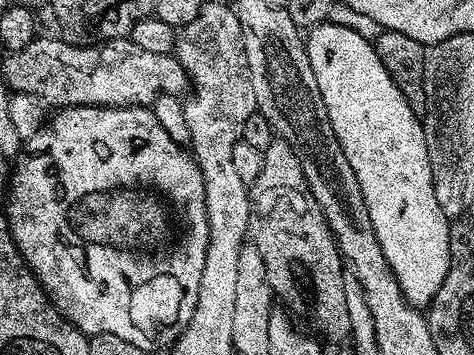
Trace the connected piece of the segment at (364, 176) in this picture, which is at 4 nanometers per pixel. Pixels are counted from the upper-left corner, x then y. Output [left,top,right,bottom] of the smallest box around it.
[304,22,451,310]

